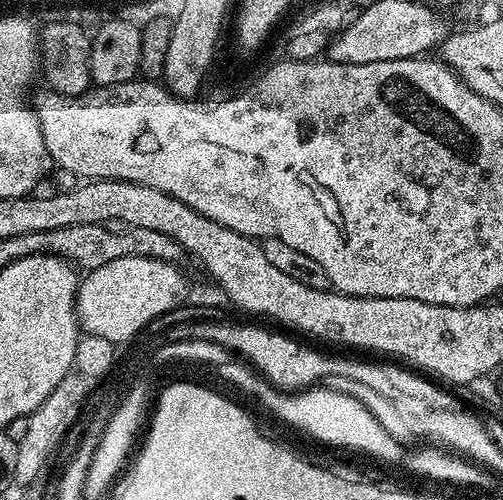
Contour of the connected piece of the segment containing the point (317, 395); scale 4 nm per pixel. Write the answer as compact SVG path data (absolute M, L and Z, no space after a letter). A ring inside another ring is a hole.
M320 387L306 388L309 397L305 397L305 405L297 405L297 401L277 401L277 409L286 417L293 417L293 427L302 429L303 434L312 437L317 443L329 445L346 445L349 449L362 449L375 459L385 460L387 457L401 457L401 444L398 438L392 437L388 431L359 403L359 399L351 399L351 395L339 391L327 391Z

